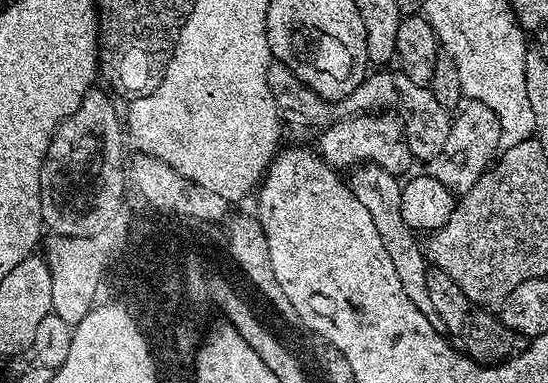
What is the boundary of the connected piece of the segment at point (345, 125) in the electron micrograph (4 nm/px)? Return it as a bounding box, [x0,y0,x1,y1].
[318,113,414,176]

